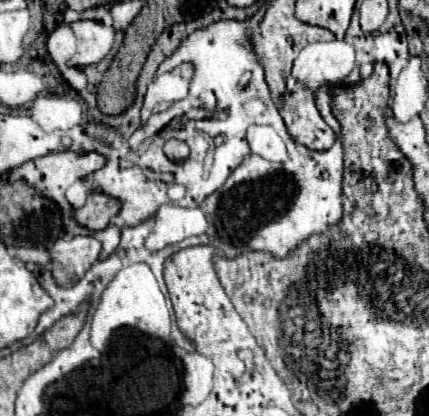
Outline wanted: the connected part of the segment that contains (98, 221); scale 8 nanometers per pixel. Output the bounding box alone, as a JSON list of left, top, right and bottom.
[74,194,120,230]

